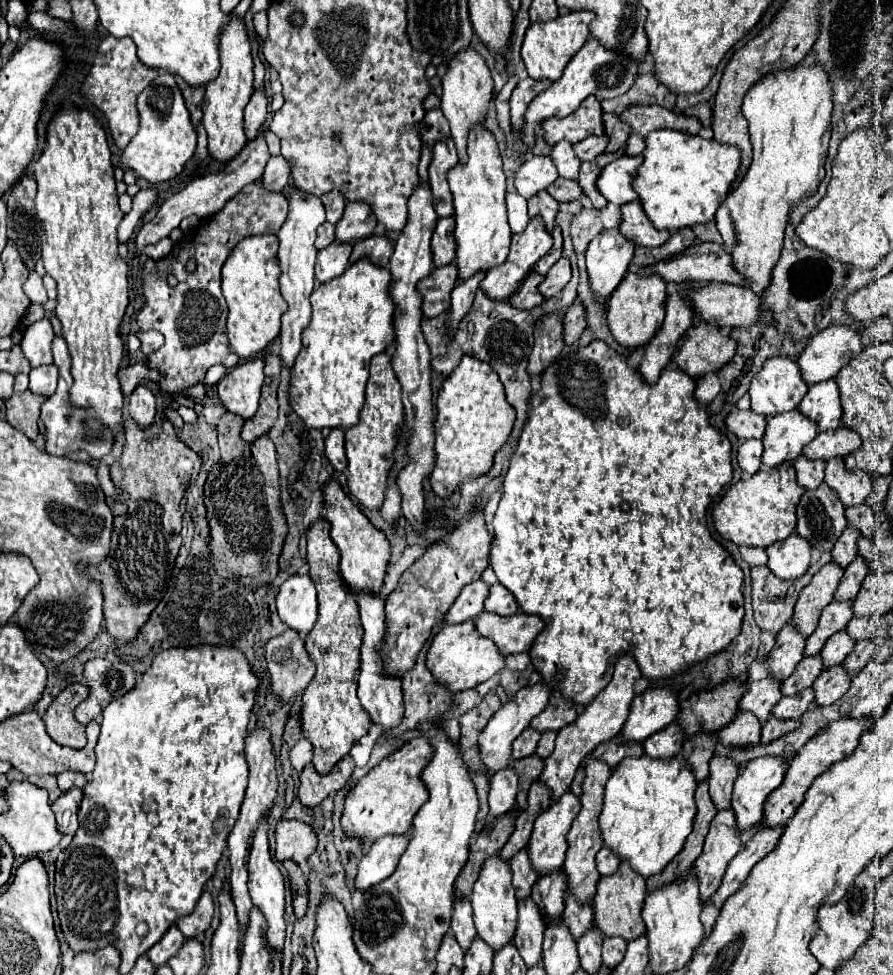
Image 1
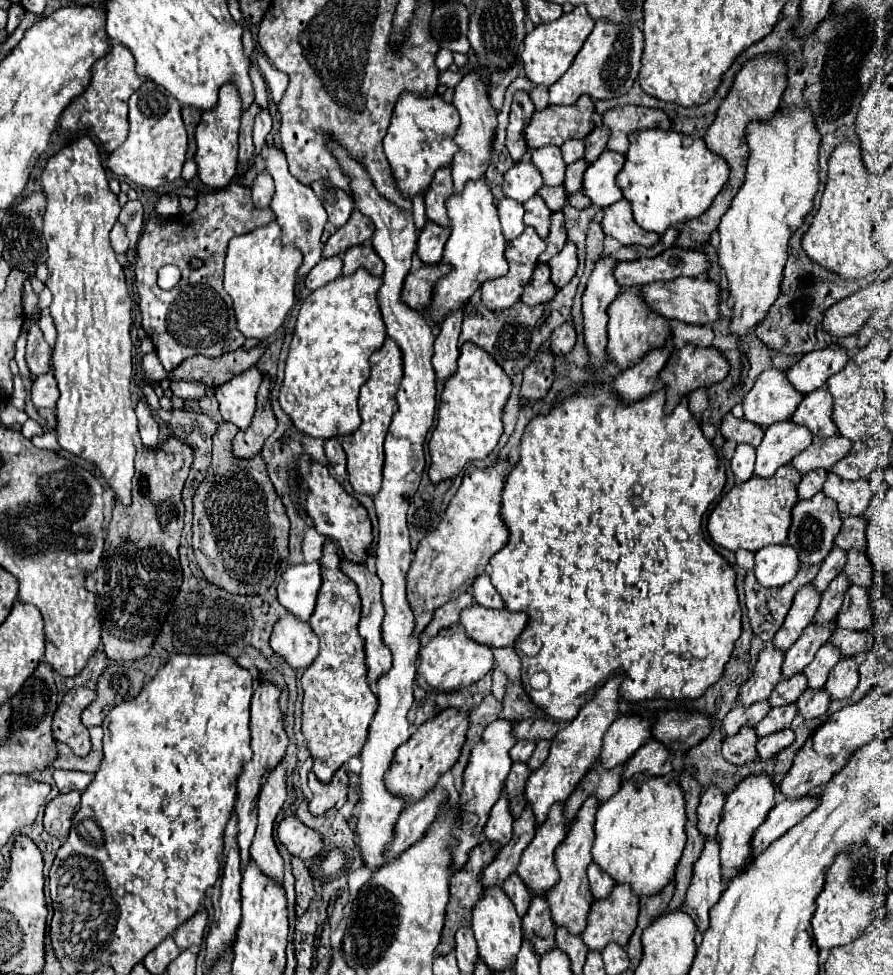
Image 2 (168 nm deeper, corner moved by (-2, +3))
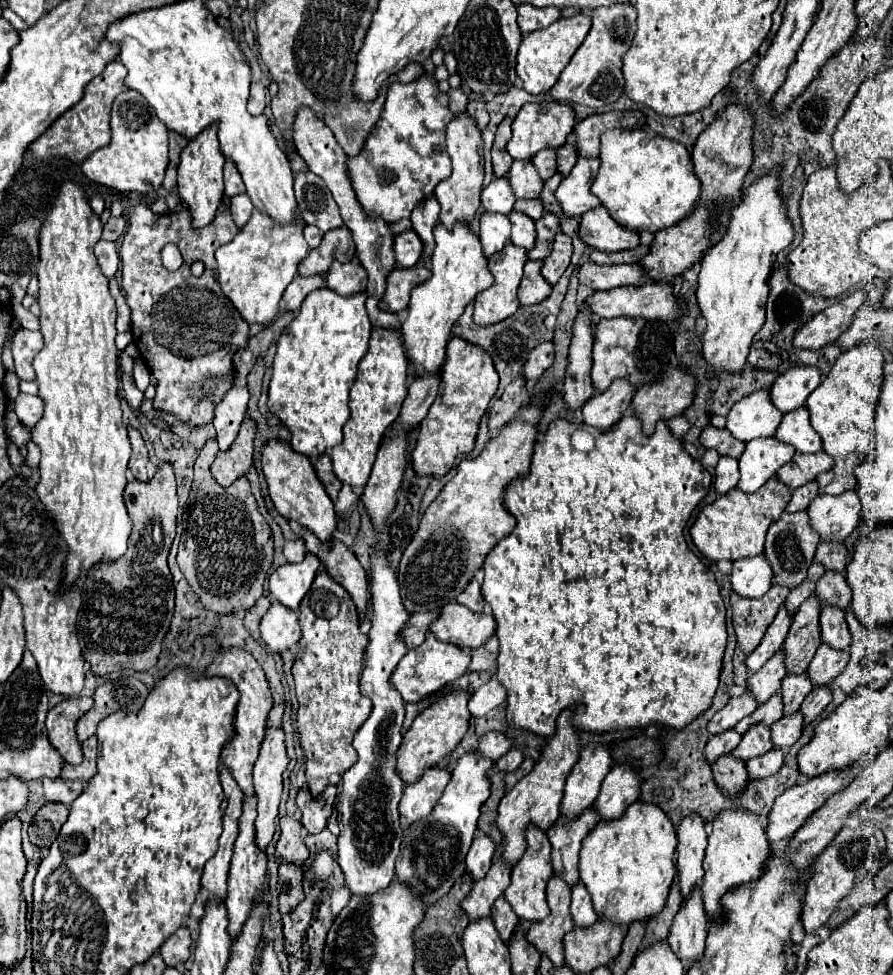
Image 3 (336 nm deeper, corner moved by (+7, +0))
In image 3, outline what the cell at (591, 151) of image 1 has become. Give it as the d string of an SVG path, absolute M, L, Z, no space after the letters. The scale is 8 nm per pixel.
M543 149L533 157L533 165L539 169L539 175L547 181L557 173L557 149Z

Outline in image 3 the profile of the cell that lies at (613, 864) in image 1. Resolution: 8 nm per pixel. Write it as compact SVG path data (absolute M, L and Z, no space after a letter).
M579 879L573 887L573 901L571 901L571 915L575 919L575 925L577 927L589 927L595 923L597 919L597 913L593 909L593 903L591 903L591 895L587 893L583 881Z

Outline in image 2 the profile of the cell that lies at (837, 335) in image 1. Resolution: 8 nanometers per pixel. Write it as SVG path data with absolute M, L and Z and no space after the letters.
M824 348L806 354L800 362L796 362L788 372L788 382L800 392L810 394L826 384L830 376L842 370L848 362L848 352L844 348Z

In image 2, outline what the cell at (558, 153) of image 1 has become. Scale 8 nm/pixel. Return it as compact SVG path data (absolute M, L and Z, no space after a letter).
M542 146L532 150L532 164L540 170L544 178L544 186L560 186L564 182L566 164L560 156L558 146Z

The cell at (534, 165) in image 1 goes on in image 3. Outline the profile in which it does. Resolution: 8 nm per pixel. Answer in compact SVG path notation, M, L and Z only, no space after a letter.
M497 177L493 179L483 191L481 191L481 203L485 211L497 211L509 215L515 205L515 193L509 183L509 177Z

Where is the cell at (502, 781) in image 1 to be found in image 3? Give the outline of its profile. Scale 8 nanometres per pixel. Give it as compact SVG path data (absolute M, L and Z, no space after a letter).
M479 833L473 839L473 845L467 853L467 871L473 879L483 879L491 867L491 859L495 853L495 841L487 833Z

